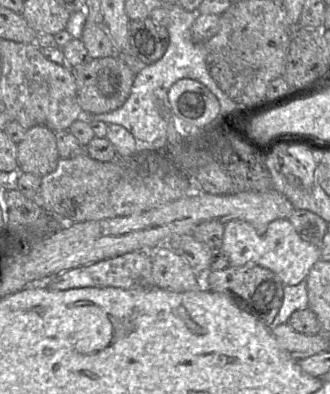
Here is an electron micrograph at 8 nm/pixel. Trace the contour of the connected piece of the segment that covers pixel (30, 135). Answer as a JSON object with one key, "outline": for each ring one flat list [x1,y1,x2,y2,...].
{"outline":[[35,125,27,129,24,138,17,144,17,162,19,172,44,177,57,167,60,156,57,149,55,132,44,125]]}

